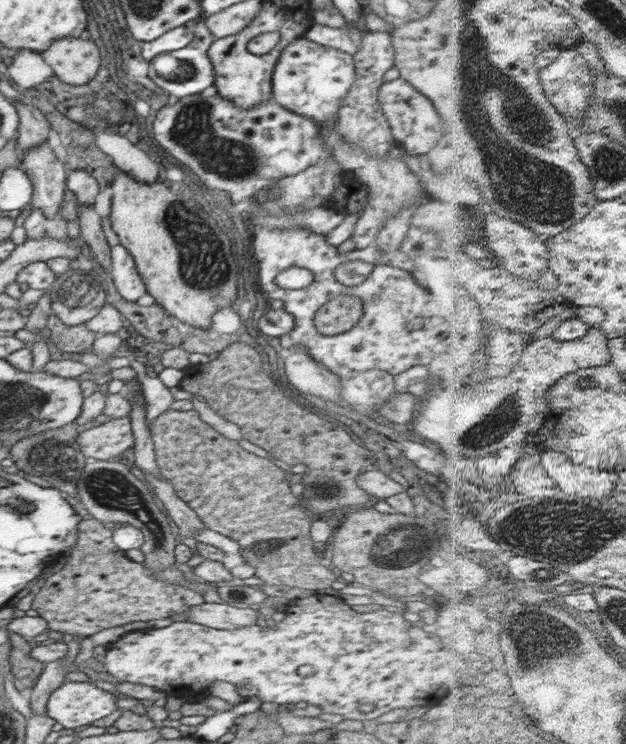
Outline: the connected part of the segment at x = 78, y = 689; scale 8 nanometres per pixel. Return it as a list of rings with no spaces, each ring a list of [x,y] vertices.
[[[65,681],[52,692],[46,712],[63,728],[78,728],[112,714],[117,709],[117,698],[112,692],[95,686],[92,681]]]

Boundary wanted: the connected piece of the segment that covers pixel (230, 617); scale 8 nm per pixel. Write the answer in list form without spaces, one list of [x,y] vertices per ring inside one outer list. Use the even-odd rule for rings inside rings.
[[[230,602],[202,603],[188,607],[185,616],[189,622],[216,630],[237,630],[244,626],[264,623],[262,616],[256,614],[257,607],[236,607]]]

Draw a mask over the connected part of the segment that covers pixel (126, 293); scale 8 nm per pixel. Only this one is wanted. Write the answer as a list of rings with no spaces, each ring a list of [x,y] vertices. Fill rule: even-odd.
[[[120,244],[111,247],[111,262],[109,274],[114,280],[118,294],[125,301],[135,302],[147,293],[144,281],[135,266],[135,260],[127,248]]]

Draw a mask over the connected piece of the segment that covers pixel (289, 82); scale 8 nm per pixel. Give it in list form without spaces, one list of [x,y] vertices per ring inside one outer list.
[[[302,35],[288,44],[277,60],[272,73],[272,100],[282,105],[285,109],[309,119],[314,119],[318,124],[324,121],[336,122],[344,95],[348,95],[348,91],[353,90],[353,86],[355,86],[355,76],[356,70],[353,55],[335,48],[322,46]]]

